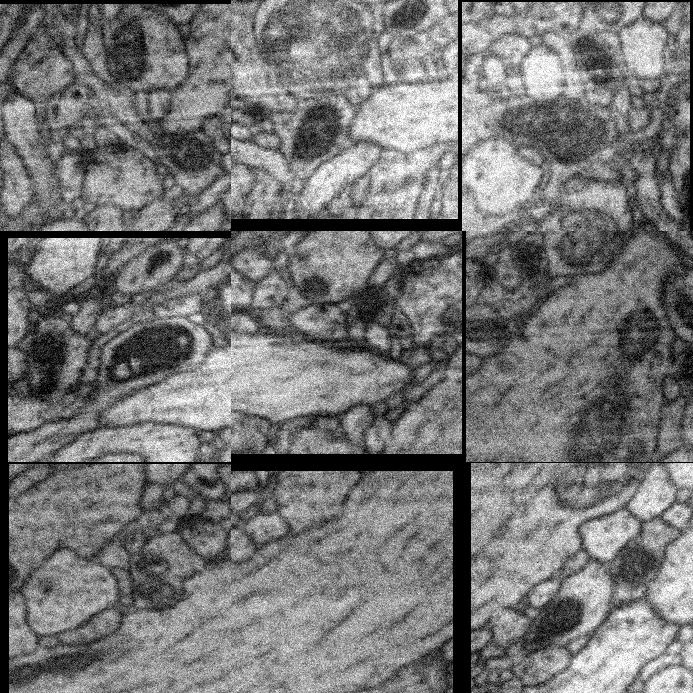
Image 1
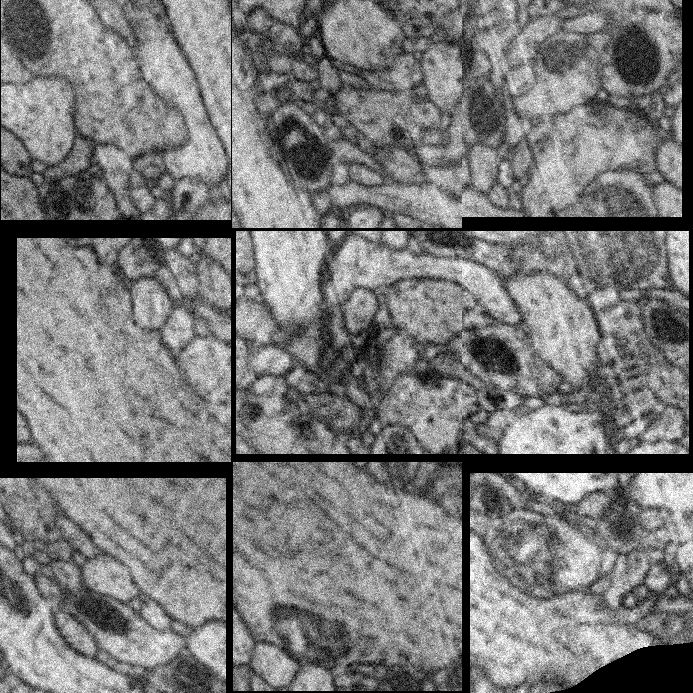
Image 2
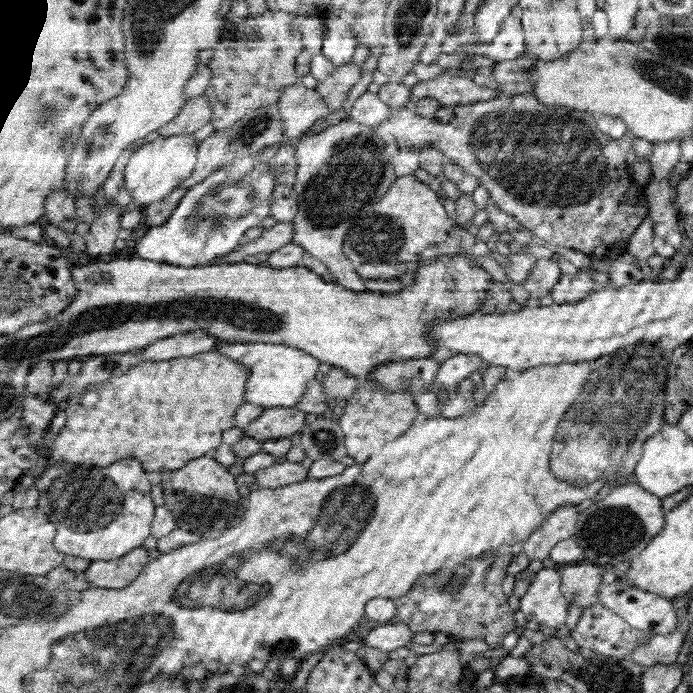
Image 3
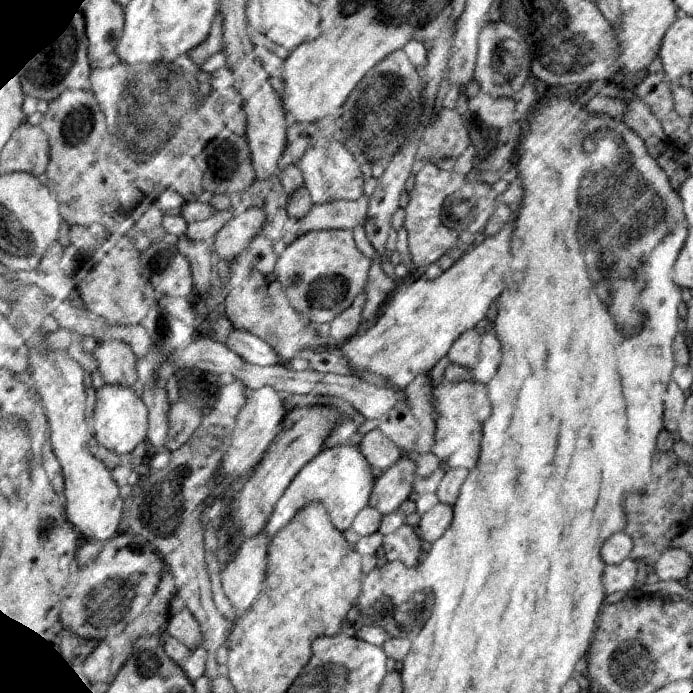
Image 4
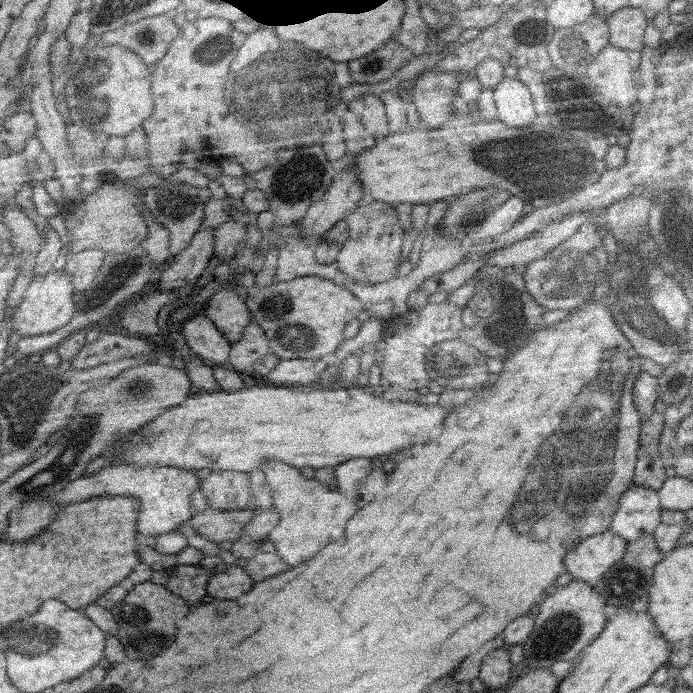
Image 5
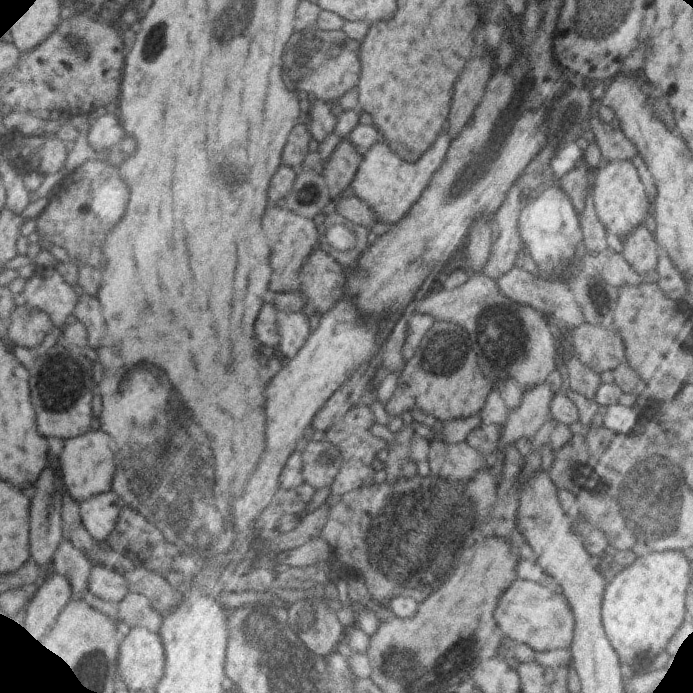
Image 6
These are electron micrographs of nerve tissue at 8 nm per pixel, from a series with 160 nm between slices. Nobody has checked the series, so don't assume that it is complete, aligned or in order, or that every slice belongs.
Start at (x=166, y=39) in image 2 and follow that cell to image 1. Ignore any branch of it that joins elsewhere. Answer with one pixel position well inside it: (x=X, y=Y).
(x=171, y=452)

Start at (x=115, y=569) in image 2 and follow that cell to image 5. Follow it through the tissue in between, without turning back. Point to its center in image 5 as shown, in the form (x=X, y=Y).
(x=496, y=670)

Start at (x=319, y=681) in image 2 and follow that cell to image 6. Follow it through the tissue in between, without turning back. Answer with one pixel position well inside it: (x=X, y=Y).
(x=53, y=596)

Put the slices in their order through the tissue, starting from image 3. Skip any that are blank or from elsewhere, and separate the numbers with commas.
3, 6, 4, 5, 1, 2

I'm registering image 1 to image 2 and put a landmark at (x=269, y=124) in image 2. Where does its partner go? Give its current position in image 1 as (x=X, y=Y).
(x=122, y=373)

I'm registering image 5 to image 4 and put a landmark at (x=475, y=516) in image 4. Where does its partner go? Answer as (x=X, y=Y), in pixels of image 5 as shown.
(x=263, y=604)

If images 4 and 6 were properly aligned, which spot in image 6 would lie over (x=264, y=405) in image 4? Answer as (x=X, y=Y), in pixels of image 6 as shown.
(x=485, y=230)

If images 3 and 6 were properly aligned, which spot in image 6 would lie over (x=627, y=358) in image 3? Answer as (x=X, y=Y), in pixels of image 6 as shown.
(x=204, y=493)

